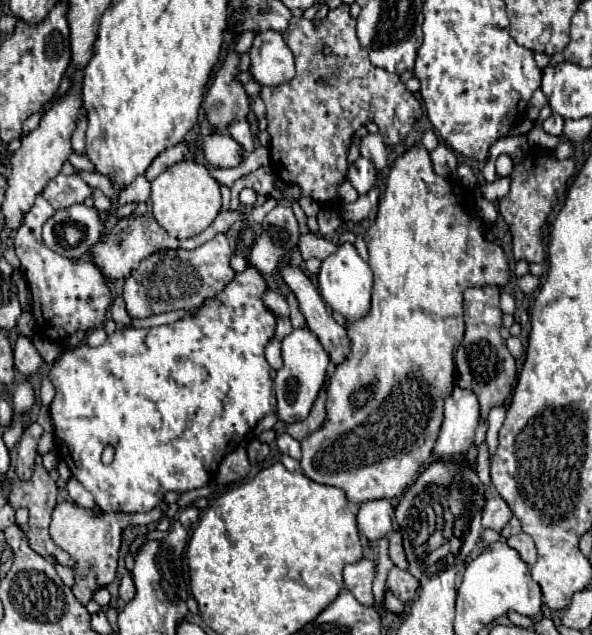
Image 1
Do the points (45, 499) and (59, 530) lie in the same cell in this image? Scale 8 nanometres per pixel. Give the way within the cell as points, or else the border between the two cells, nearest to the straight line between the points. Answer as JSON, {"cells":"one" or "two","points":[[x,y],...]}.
{"cells":"two","points":[[57,504],[52,512],[49,533],[52,540],[62,550],[68,552],[76,561],[76,567],[73,569]]}

